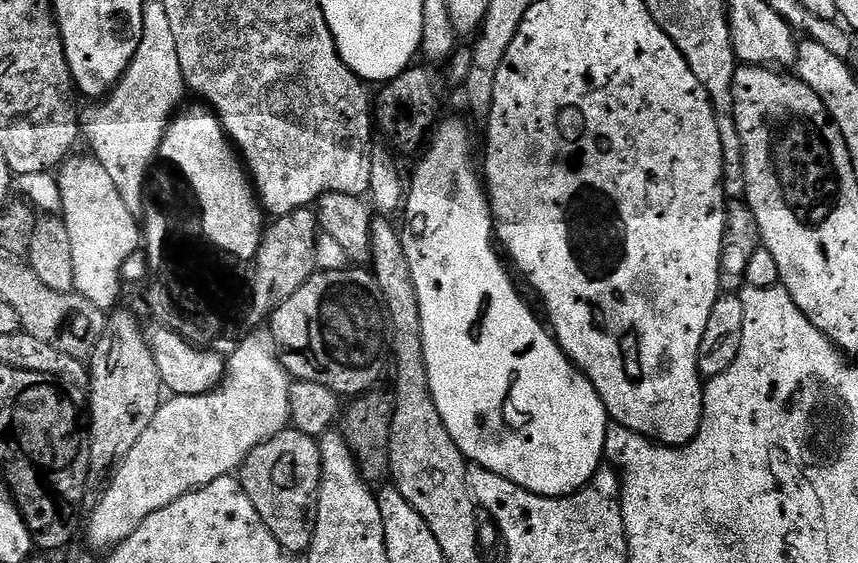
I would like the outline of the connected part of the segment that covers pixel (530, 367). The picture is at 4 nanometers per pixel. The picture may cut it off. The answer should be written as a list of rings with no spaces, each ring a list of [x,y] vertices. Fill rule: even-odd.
[[[452,120],[448,124],[448,132],[439,132],[435,133],[436,141],[434,136],[431,143],[423,149],[424,161],[417,166],[412,180],[410,176],[406,203],[402,208],[402,217],[404,216],[402,239],[406,250],[406,262],[410,262],[410,274],[414,274],[414,290],[418,290],[418,310],[422,318],[422,346],[434,406],[438,406],[438,414],[442,414],[442,422],[446,430],[450,430],[450,438],[454,438],[465,460],[490,470],[539,496],[573,496],[574,493],[582,491],[596,477],[596,473],[605,463],[606,430],[610,423],[608,411],[602,398],[598,398],[592,383],[584,377],[583,372],[569,360],[568,355],[556,343],[556,337],[545,327],[542,320],[540,325],[539,318],[528,309],[527,302],[520,297],[519,290],[512,285],[512,280],[504,269],[505,261],[501,253],[499,251],[496,253],[492,249],[492,244],[494,245],[492,208],[488,205],[486,185],[482,179],[481,169],[478,167],[478,152],[477,149],[476,152],[472,149],[472,140],[468,137],[467,126],[460,120]]]

